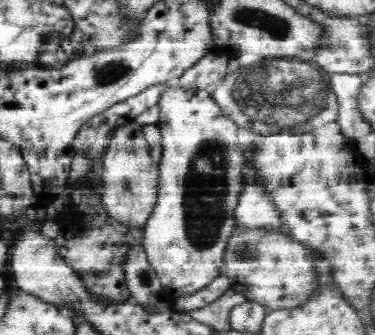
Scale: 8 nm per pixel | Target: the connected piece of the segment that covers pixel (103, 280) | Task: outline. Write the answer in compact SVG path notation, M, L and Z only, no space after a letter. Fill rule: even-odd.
M114 267L112 271L108 271L108 275L82 278L88 291L98 298L111 302L126 302L132 299L123 267Z

